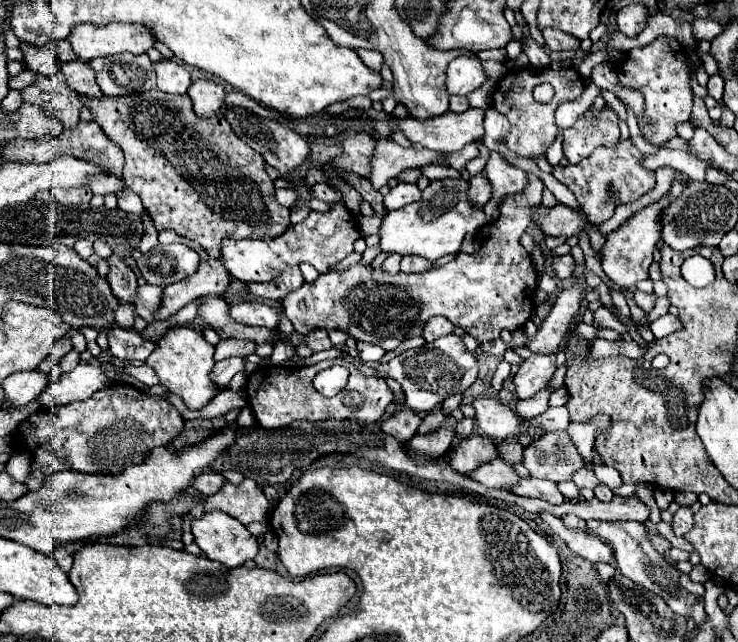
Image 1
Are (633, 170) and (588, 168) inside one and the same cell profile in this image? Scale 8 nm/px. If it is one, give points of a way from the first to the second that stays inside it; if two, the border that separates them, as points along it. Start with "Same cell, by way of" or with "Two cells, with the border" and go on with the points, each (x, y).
Same cell, by way of (617, 174)

